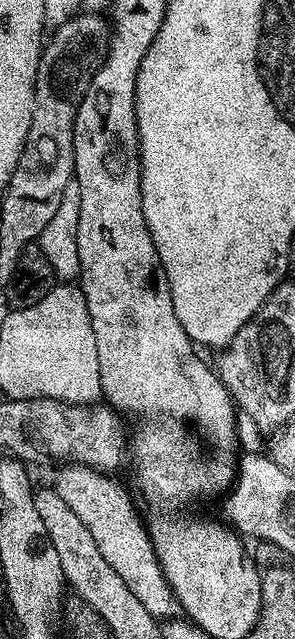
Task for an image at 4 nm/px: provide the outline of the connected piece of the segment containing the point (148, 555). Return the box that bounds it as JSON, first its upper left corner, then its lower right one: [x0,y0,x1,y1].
[53,463,177,619]

